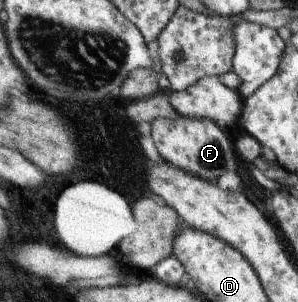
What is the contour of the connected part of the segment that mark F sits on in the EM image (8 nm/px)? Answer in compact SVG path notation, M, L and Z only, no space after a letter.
M180 115L173 119L155 118L150 122L150 134L162 160L187 174L193 174L201 180L216 184L217 178L225 172L235 172L238 157L233 143L212 120Z

